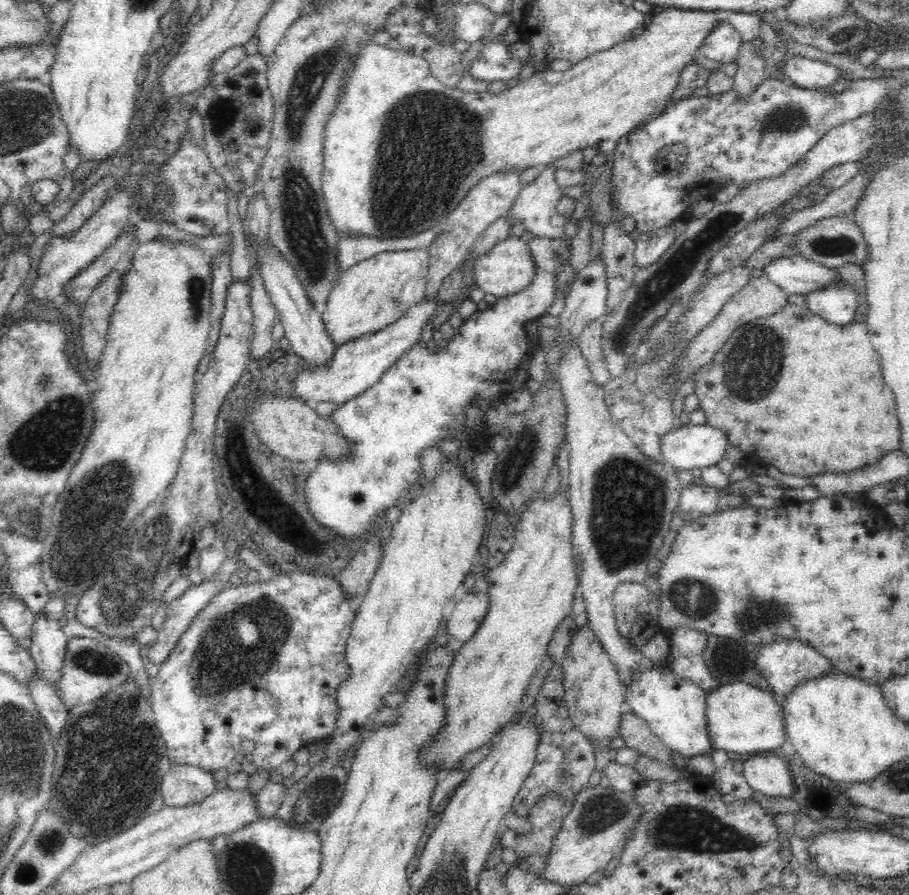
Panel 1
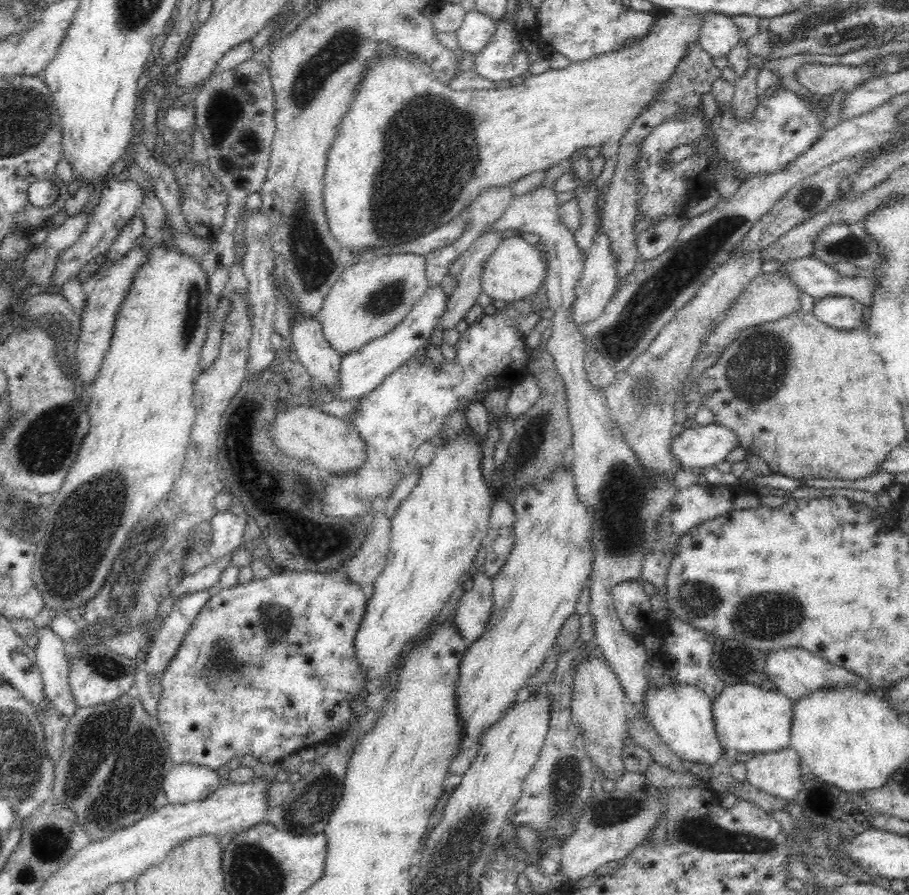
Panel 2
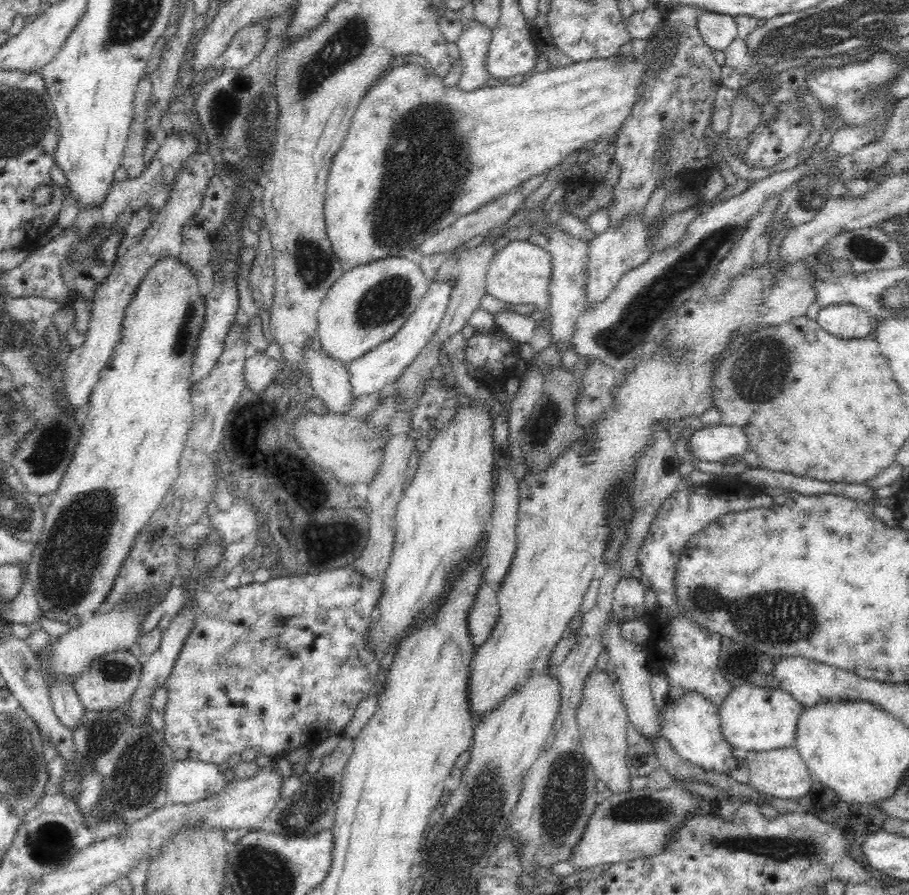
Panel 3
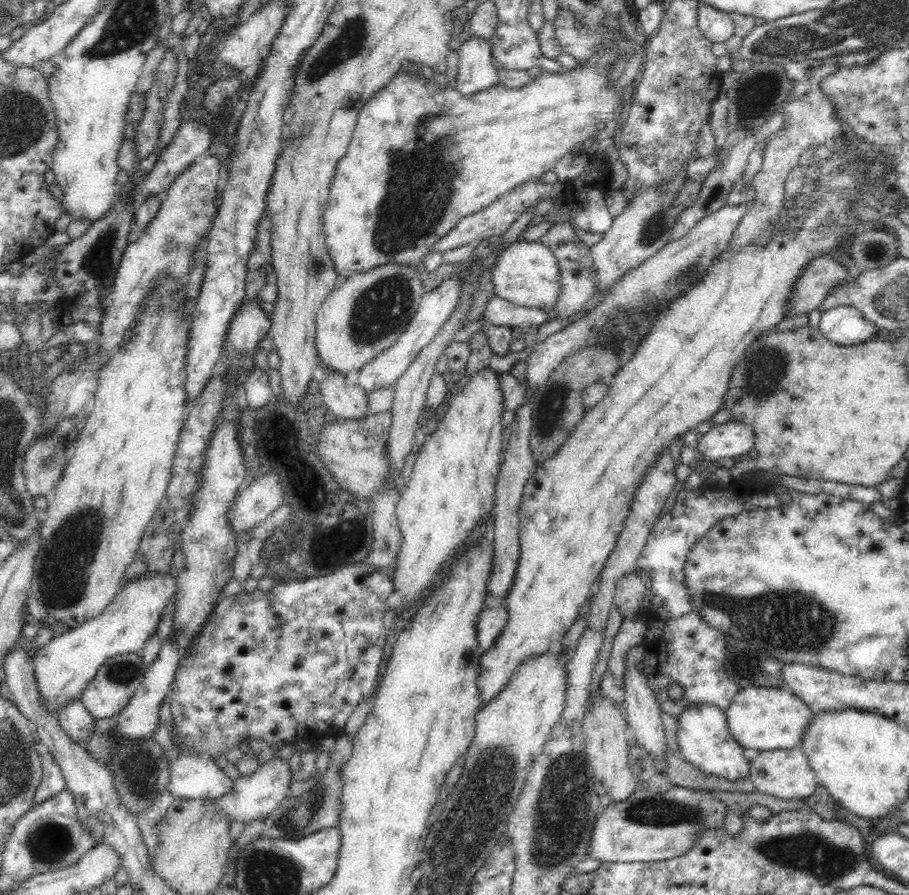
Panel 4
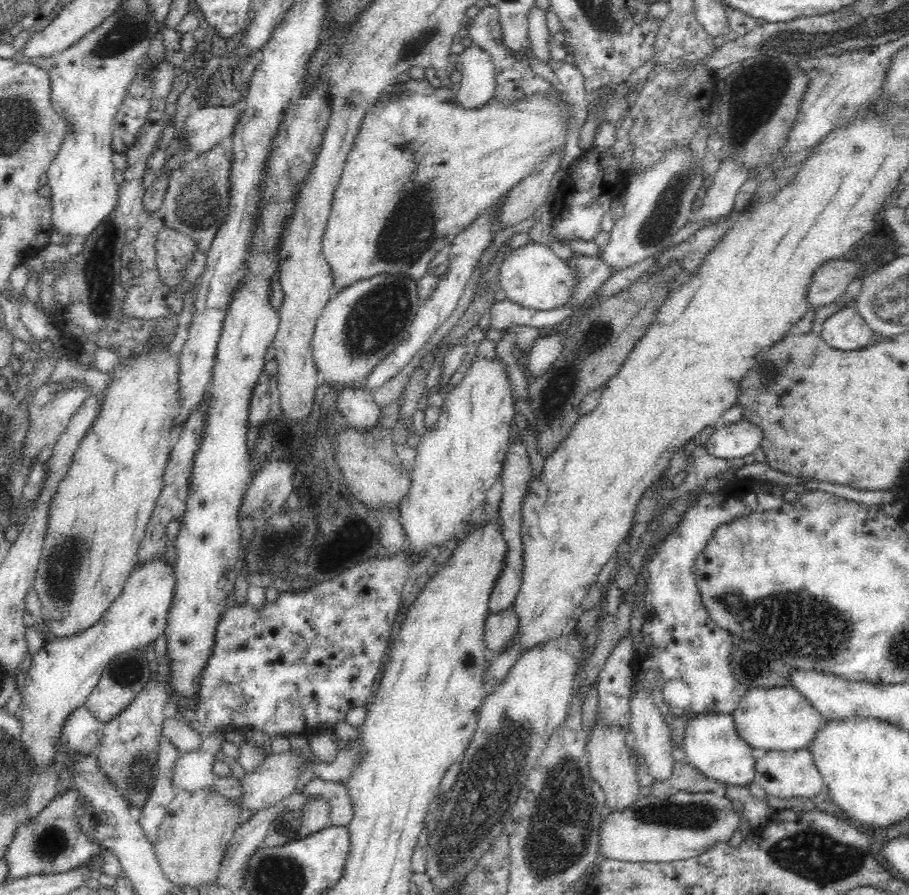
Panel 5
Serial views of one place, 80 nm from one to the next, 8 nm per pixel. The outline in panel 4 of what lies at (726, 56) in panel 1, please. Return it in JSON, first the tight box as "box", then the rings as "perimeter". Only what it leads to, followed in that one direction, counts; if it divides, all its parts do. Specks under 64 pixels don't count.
{"box":[697,3,735,45],"perimeter":[[[698,3],[697,25],[702,35],[713,45],[725,43],[735,34],[735,24],[730,15],[716,10],[706,3]]]}

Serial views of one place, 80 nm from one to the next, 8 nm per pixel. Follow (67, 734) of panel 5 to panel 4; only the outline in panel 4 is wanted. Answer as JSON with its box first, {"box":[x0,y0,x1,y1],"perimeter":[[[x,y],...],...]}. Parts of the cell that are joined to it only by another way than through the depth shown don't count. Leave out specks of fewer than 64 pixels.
{"box":[56,699,94,745],"perimeter":[[[80,699],[68,700],[64,706],[56,710],[56,715],[61,727],[74,742],[82,745],[82,742],[90,736],[90,730],[94,726],[94,717]]]}

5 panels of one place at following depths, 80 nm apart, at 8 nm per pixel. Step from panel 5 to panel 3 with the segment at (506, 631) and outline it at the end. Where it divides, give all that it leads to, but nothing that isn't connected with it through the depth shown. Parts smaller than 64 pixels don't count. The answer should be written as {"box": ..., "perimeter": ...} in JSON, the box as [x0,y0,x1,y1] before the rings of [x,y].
{"box":[466,579,498,647],"perimeter":[[[482,579],[474,594],[472,606],[466,614],[466,627],[468,627],[470,639],[472,639],[475,647],[486,642],[486,638],[490,636],[496,620],[498,620],[496,588]]]}

